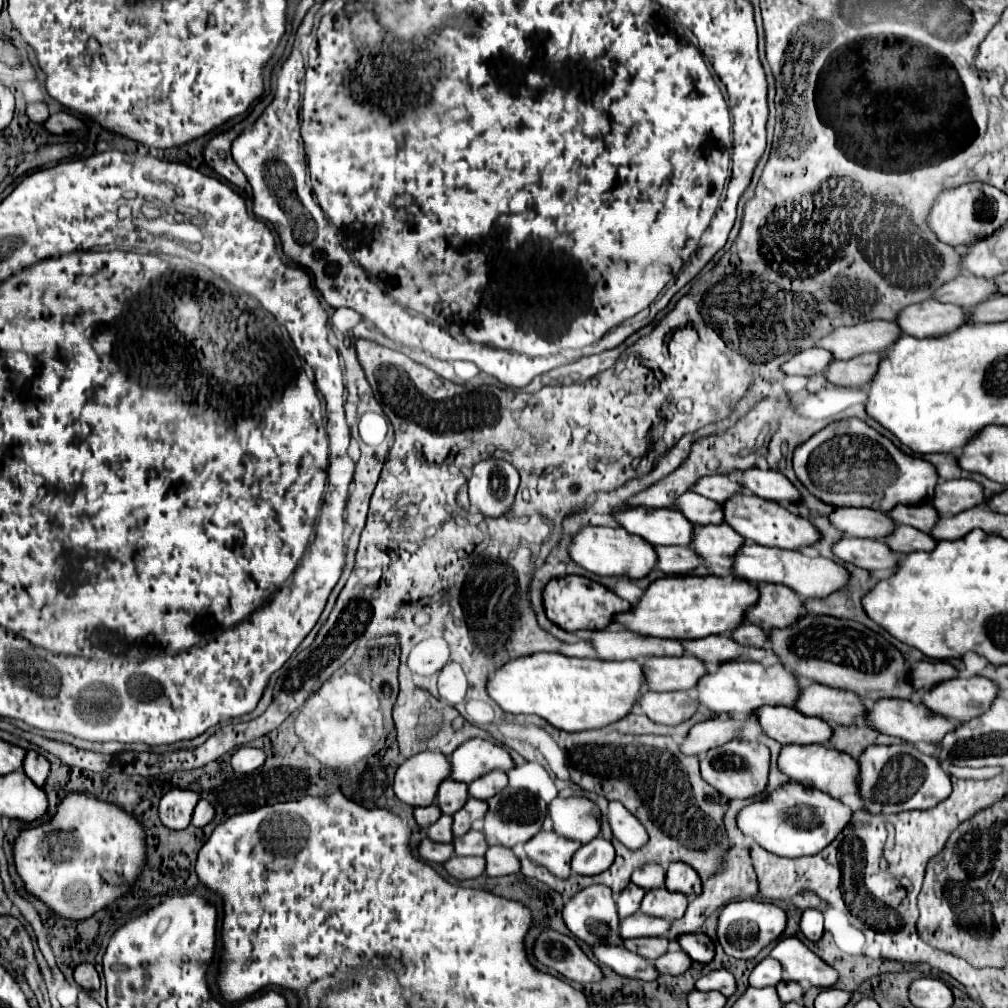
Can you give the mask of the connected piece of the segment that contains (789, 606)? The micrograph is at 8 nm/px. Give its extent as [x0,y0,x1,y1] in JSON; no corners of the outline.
[747,584,805,630]

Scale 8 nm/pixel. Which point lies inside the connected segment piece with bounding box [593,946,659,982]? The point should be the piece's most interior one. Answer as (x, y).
(623, 961)

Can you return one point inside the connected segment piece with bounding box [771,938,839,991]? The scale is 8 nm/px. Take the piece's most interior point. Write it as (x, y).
(802, 966)

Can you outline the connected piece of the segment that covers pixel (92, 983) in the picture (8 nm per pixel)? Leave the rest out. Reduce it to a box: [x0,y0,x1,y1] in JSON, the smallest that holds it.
[73,962,99,992]

